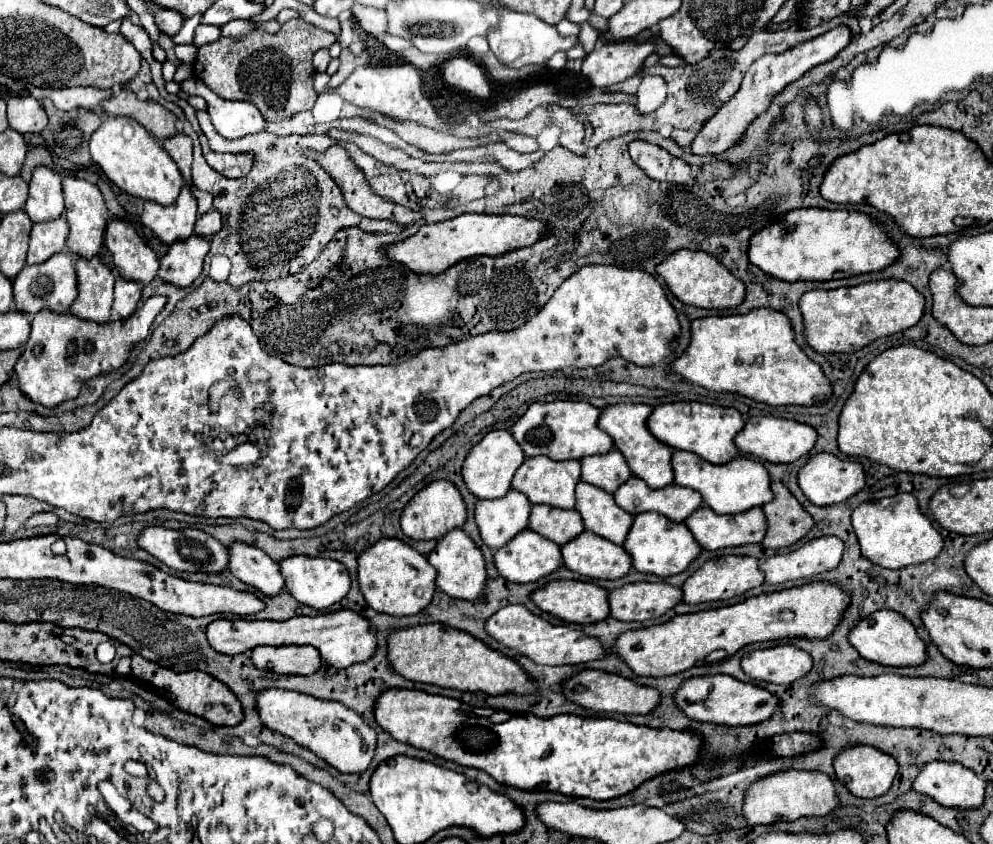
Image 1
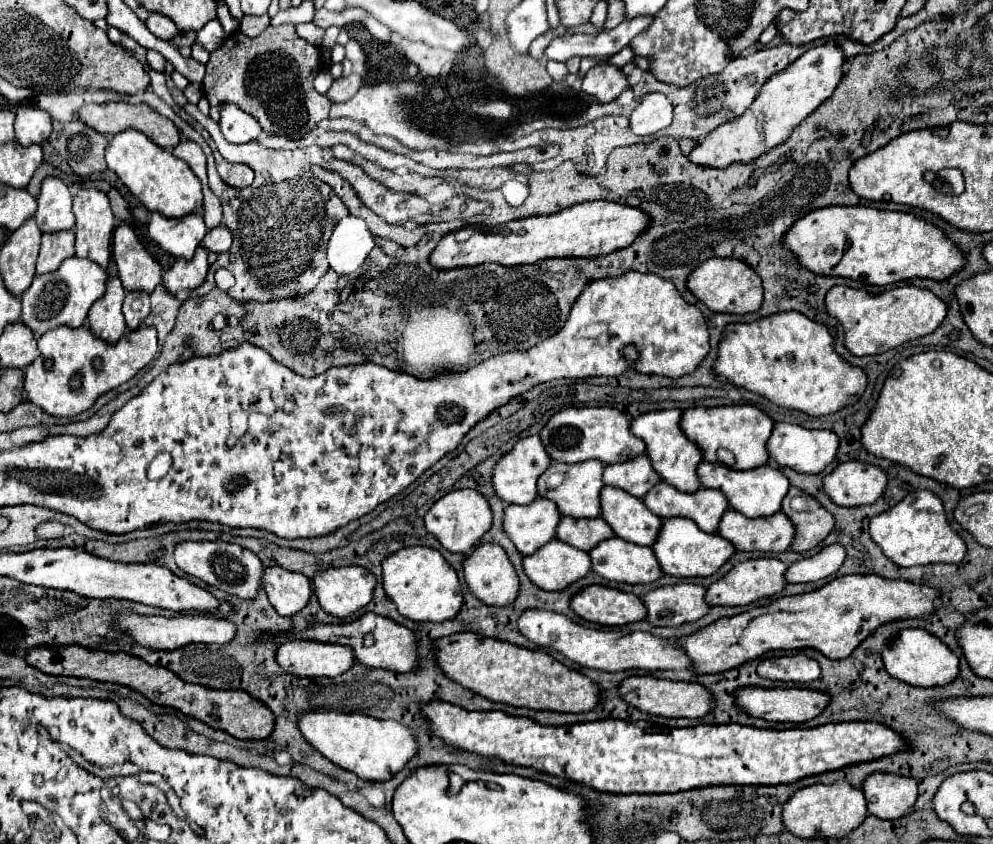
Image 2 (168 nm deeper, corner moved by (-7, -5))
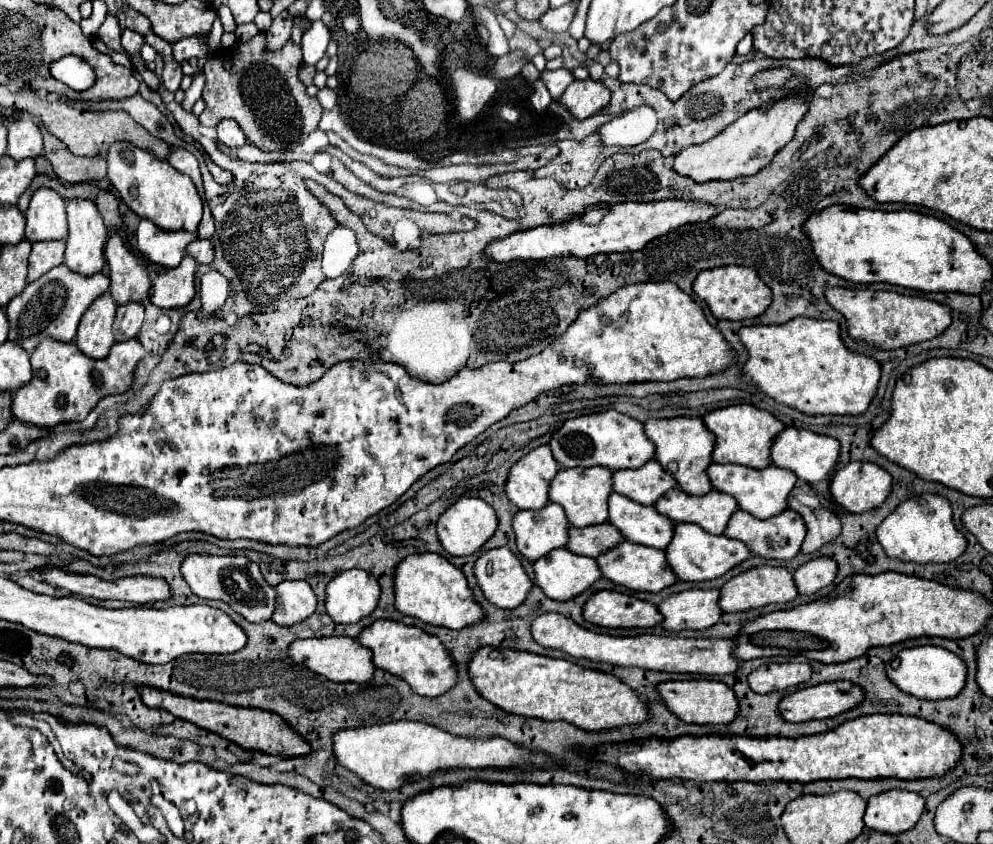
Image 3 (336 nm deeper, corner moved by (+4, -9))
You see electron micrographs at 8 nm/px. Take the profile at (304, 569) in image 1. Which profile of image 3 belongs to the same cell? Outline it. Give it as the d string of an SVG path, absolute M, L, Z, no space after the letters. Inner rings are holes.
M349 569L327 585L327 613L335 623L357 623L369 617L381 595L377 577L363 569Z

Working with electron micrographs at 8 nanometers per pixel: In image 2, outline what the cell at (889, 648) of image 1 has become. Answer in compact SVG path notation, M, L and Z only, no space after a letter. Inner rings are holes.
M904 629L896 635L896 641L888 641L882 649L882 661L886 671L910 685L932 687L932 685L946 685L958 675L958 659L956 655L938 639L932 637L926 629Z

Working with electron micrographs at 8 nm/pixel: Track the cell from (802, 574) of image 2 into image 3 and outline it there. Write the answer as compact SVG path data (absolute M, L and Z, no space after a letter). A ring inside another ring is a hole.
M817 557L795 571L795 583L799 593L813 595L819 589L831 585L835 575L837 575L837 563L829 557Z

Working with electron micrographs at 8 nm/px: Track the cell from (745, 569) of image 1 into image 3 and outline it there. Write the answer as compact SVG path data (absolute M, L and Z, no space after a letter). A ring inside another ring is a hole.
M755 567L751 571L745 571L733 579L729 579L721 589L719 605L725 613L739 613L749 609L759 609L771 603L787 603L797 597L797 585L793 581L793 575L785 567Z

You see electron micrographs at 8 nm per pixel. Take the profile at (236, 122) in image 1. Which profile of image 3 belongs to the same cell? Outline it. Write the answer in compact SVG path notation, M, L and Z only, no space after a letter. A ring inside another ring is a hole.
M231 119L221 121L217 125L217 141L223 143L223 145L227 145L227 147L233 147L233 149L243 147L247 143L245 135L241 133L241 127L235 121L231 121Z

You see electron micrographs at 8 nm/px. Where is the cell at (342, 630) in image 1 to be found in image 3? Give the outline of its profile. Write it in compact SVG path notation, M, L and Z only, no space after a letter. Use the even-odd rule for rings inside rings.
M379 619L371 627L367 627L357 639L361 641L361 645L373 651L373 663L377 669L385 669L405 679L417 695L439 697L457 683L457 665L451 653L435 635L425 633L415 625L405 625L393 619Z

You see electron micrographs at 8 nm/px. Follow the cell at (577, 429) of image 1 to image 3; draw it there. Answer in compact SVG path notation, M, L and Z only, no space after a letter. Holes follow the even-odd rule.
M613 409L565 421L565 425L553 433L549 445L561 467L603 465L613 471L619 471L629 467L641 467L655 457L655 445L649 441L649 437L645 437L643 423Z

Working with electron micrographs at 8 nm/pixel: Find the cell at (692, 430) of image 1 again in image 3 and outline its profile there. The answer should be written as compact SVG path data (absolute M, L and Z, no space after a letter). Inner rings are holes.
M733 405L733 407L723 407L707 413L703 417L705 425L709 425L709 431L715 433L717 443L713 451L713 461L715 463L737 463L753 469L765 469L771 465L771 445L773 439L785 429L783 421L779 421L775 415L769 411L757 409L753 405Z

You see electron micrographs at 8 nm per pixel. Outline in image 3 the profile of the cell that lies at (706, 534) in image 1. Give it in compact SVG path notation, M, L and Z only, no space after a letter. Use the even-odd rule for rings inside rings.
M785 509L783 513L775 515L775 517L769 517L769 519L757 519L745 511L737 511L729 525L727 525L727 531L725 535L731 537L731 539L739 539L743 543L747 543L747 547L759 555L759 557L767 557L767 559L793 559L799 551L801 551L801 543L805 539L805 521L799 513L793 513L793 509Z

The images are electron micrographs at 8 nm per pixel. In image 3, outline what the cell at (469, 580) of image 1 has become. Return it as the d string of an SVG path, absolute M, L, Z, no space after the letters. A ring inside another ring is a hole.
M507 547L485 551L475 563L475 575L487 601L503 609L521 605L533 589L533 581L525 567ZM487 567L491 567L491 573Z

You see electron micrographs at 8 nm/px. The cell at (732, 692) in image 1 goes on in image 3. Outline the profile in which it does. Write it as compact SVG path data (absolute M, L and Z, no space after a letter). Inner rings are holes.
M831 681L819 683L815 687L805 687L793 695L783 697L779 711L785 721L801 723L809 719L827 719L841 715L857 707L865 699L865 691L851 681Z

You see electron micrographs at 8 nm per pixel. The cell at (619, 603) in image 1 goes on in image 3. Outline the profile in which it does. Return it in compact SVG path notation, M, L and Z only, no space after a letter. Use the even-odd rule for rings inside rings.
M689 589L689 591L683 591L683 593L677 593L677 595L671 595L667 597L661 605L659 605L659 611L661 615L665 617L663 619L663 627L667 631L681 631L681 629L709 629L713 625L719 623L723 611L719 607L719 589L709 589L709 591L703 591L703 589Z

